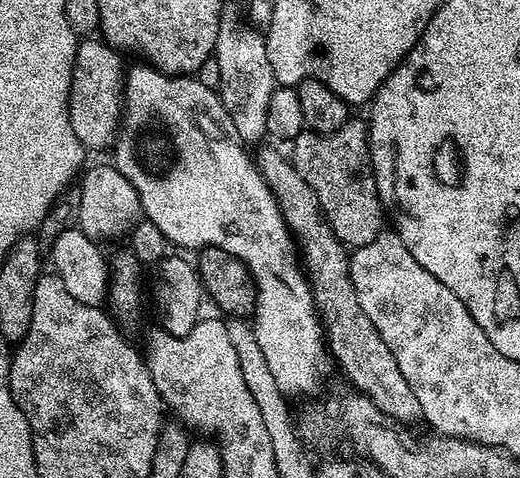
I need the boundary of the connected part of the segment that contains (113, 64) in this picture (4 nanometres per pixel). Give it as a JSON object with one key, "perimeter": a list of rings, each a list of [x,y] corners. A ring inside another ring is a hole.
{"perimeter":[[[103,38],[88,39],[79,44],[74,57],[72,84],[68,94],[68,116],[74,137],[89,152],[111,148],[116,142],[124,114],[124,76],[126,63],[119,59],[117,48],[109,47]]]}

